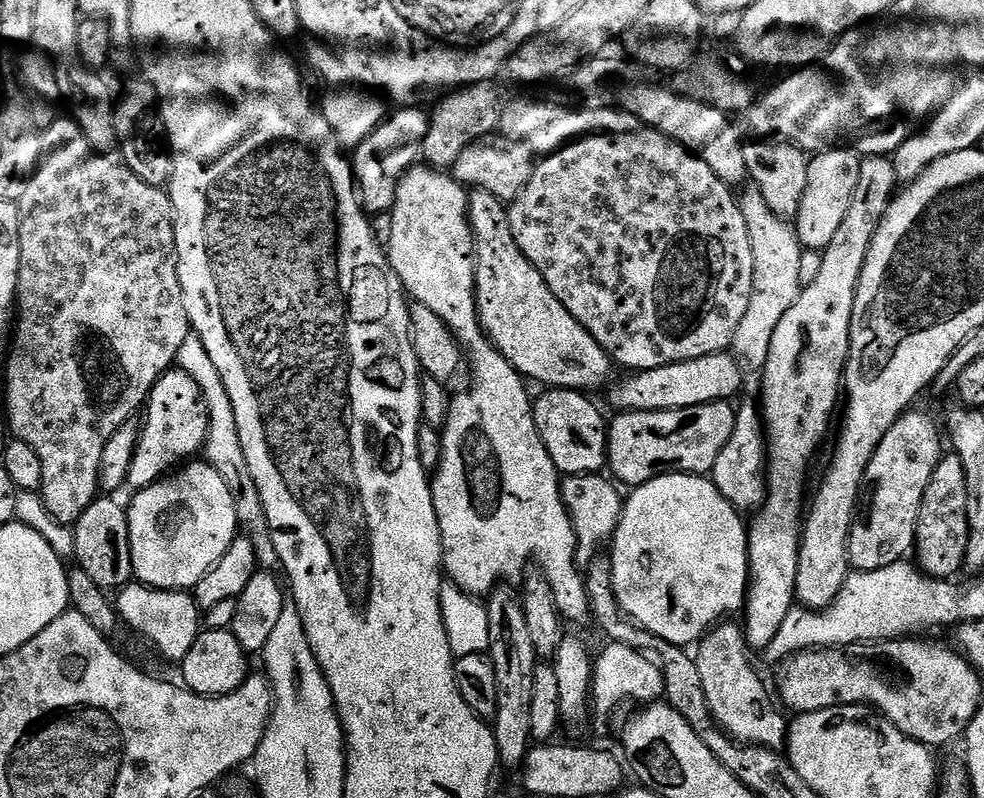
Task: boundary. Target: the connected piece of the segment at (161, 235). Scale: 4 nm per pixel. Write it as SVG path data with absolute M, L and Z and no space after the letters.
M71 118L63 119L53 119L43 129L44 151L40 154L40 163L36 165L35 174L28 179L26 194L22 194L18 201L20 269L15 303L18 311L14 316L14 335L7 353L8 369L4 372L4 404L8 407L8 424L13 432L11 435L29 444L34 454L38 454L38 462L42 462L42 486L38 495L44 501L46 510L58 523L72 526L83 511L97 500L100 486L98 466L102 462L102 450L106 450L106 442L110 442L110 434L114 434L118 426L133 419L145 407L153 386L175 365L178 350L190 335L190 325L176 269L172 199L163 187L142 182L142 178L131 167L123 163L114 164L110 161L112 159L97 154L74 121Z

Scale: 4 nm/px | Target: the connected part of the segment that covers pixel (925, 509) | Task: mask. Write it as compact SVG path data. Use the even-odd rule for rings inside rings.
M948 454L938 462L934 478L930 478L930 486L926 486L918 518L914 556L917 556L915 559L919 567L928 576L937 580L952 580L955 572L964 568L967 541L966 474L962 474L962 462L958 462L956 455Z

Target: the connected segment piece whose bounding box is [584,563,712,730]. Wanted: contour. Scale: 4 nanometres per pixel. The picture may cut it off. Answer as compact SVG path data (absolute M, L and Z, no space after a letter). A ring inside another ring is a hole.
M593 563L587 569L586 579L584 581L584 588L588 592L588 611L590 613L591 623L596 623L602 631L609 637L609 641L615 644L622 644L643 653L643 656L650 661L650 663L661 669L661 676L664 679L664 686L662 689L665 701L671 705L676 712L682 714L683 718L697 730L703 729L703 725L711 723L711 713L708 710L708 704L705 702L705 695L702 693L701 678L698 675L695 659L688 653L684 652L681 647L677 645L669 645L663 650L663 654L652 652L649 649L654 645L654 638L645 632L643 628L639 628L633 624L627 616L621 612L616 595L612 589L612 577L610 575L610 568L607 563L596 564Z

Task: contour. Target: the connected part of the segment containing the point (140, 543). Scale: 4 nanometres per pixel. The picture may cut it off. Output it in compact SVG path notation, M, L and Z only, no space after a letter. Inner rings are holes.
M188 462L179 470L173 471L171 474L164 477L163 480L155 480L150 486L139 489L135 493L136 496L132 500L132 505L127 505L128 529L127 529L127 544L131 552L132 560L132 575L139 583L148 585L149 588L167 588L169 590L176 590L181 587L180 584L184 579L189 582L195 581L197 578L210 572L212 567L217 564L222 558L222 554L226 554L226 550L230 550L232 543L238 539L238 532L236 532L236 500L233 489L229 488L228 483L222 478L222 474L215 468L214 465L201 462Z

